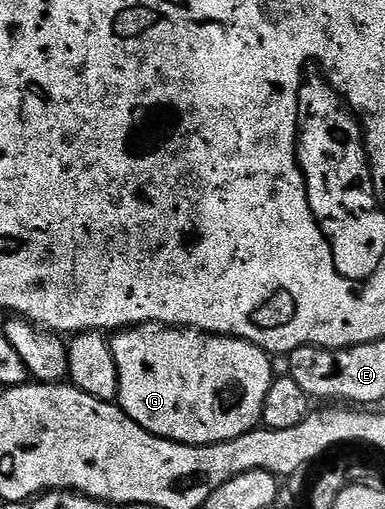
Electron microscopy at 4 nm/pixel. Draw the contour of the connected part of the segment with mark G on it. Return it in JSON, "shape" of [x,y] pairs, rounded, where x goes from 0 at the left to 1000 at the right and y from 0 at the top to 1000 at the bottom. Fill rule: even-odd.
{"shape":[[[371,635],[366,639],[340,639],[304,652],[286,666],[286,684],[301,701],[301,725],[312,741],[301,790],[317,802],[319,811],[332,819],[343,819],[343,827],[353,827],[353,835],[364,835],[384,851],[410,855],[421,862],[442,862],[452,870],[486,870],[501,878],[535,878],[545,870],[579,870],[662,845],[681,821],[686,780],[696,780],[696,764],[714,749],[706,717],[701,715],[704,699],[694,692],[675,688],[662,674],[610,666],[592,658],[538,658],[530,650],[434,642],[418,635]]]}

